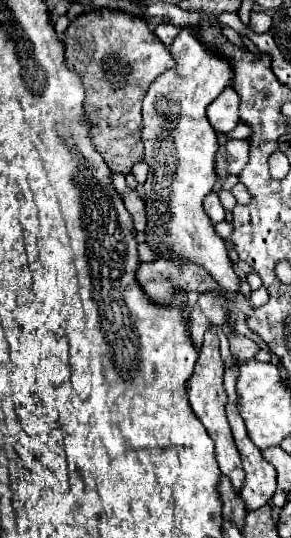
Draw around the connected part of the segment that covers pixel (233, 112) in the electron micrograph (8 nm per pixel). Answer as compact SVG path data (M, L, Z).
M226 87L222 95L218 95L206 109L210 125L216 129L216 133L228 133L238 125L238 107L240 97L232 87Z

